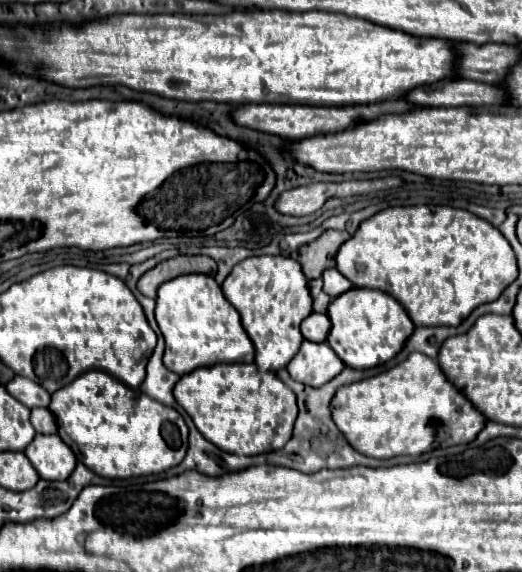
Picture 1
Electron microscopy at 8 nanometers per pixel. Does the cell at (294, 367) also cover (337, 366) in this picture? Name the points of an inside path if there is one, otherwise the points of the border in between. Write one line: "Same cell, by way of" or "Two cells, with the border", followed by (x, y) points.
Same cell, by way of (309, 370), (335, 367)

